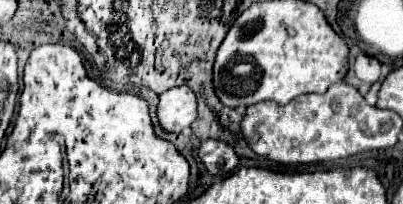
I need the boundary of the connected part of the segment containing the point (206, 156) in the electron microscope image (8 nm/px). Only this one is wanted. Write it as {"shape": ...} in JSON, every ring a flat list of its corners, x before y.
{"shape":[[204,140,198,148,198,156,212,176,226,176,238,164,238,156,234,154,232,146,222,140]]}

